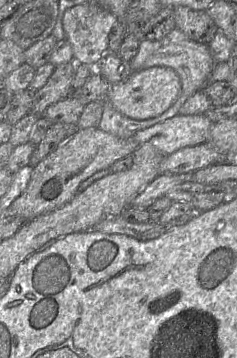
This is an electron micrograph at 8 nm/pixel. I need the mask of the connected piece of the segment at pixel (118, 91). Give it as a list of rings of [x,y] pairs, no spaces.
[[[156,66],[133,72],[125,81],[111,85],[107,100],[123,115],[146,120],[164,113],[180,96],[181,80],[175,70]]]

